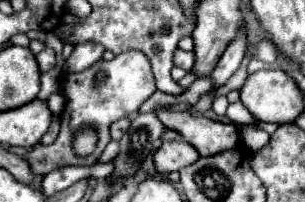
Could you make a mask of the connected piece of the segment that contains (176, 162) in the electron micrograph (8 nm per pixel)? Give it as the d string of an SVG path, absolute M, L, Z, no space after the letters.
M164 141L160 149L154 153L154 169L160 175L166 175L170 171L180 171L182 167L194 163L198 159L198 151L186 143L186 141Z

